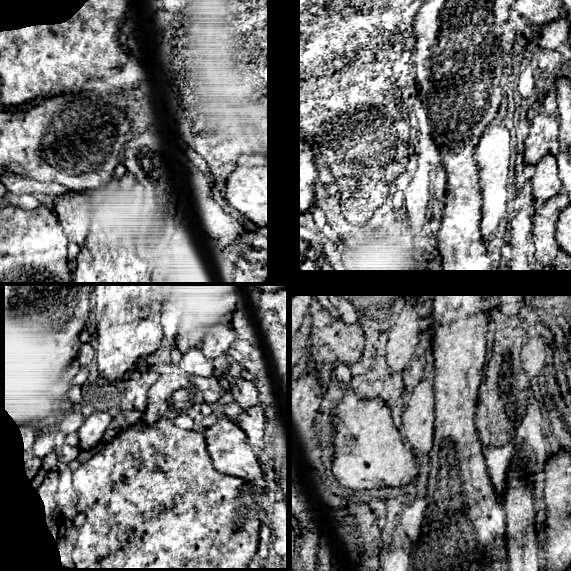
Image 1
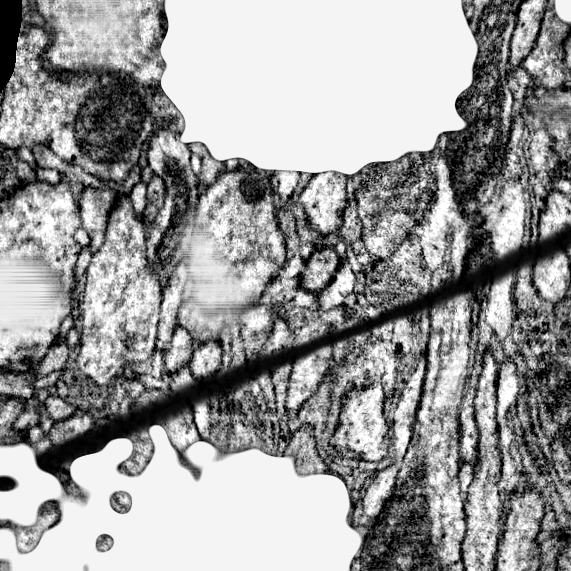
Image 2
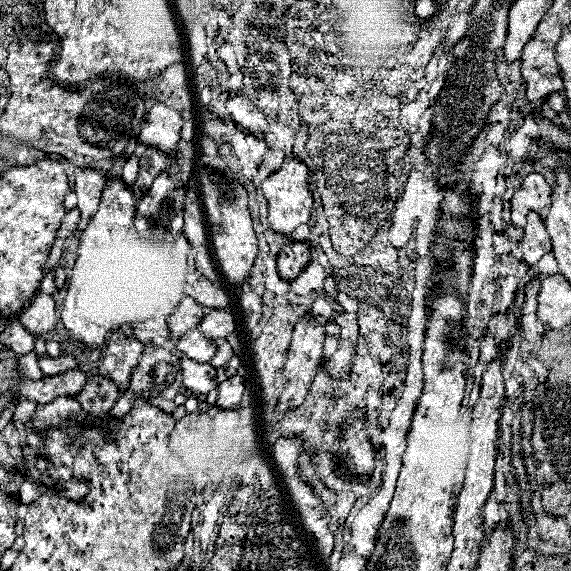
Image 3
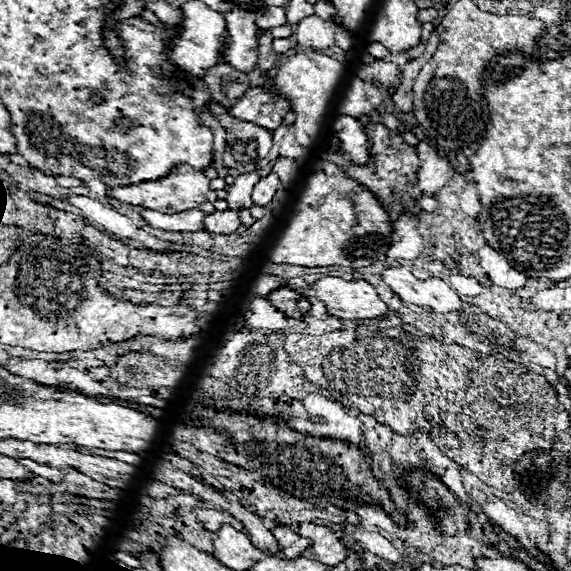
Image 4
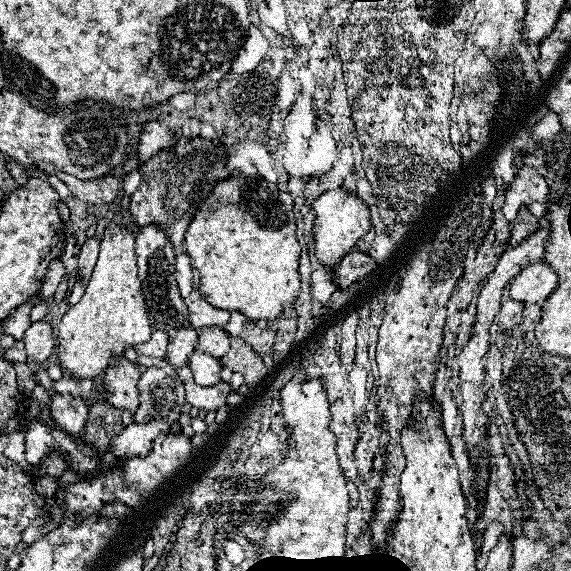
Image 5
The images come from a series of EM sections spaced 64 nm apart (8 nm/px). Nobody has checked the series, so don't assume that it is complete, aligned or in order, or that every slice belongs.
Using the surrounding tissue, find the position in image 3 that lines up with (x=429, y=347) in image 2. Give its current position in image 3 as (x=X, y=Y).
(x=426, y=364)

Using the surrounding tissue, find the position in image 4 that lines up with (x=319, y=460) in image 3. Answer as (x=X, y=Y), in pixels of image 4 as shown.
(x=140, y=343)

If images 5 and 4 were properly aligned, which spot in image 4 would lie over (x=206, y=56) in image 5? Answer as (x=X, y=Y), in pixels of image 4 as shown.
(x=505, y=231)

